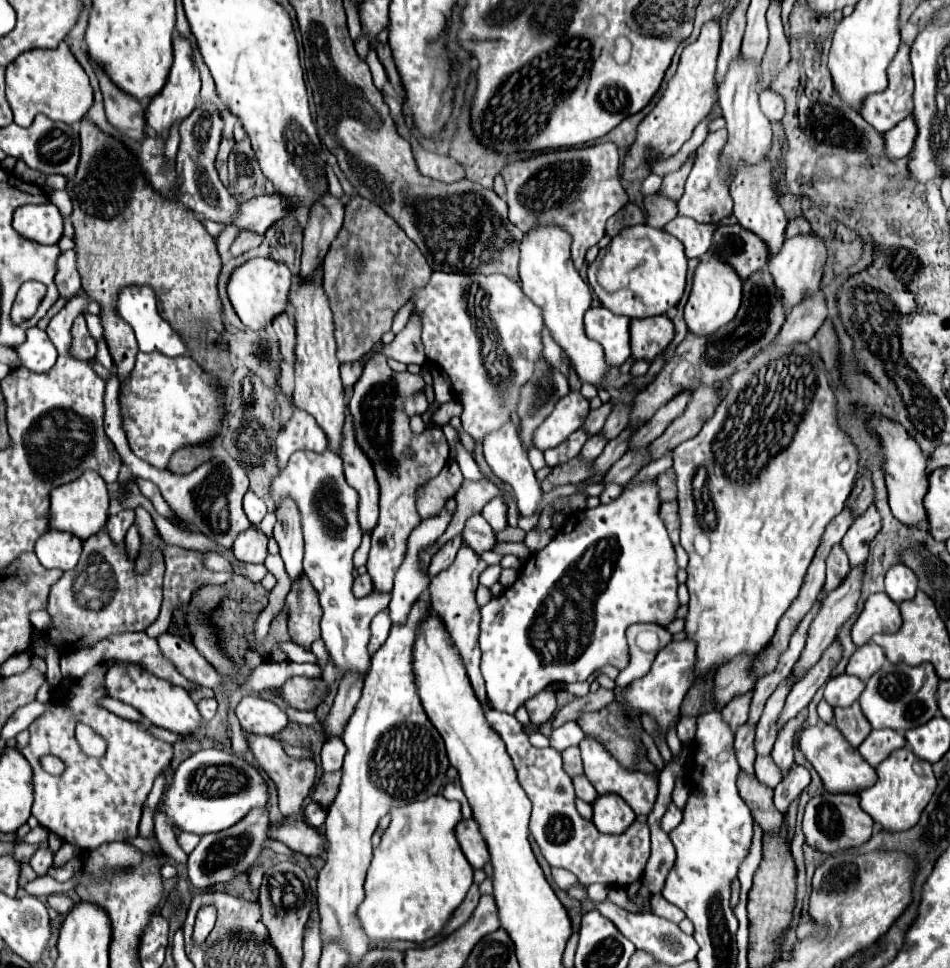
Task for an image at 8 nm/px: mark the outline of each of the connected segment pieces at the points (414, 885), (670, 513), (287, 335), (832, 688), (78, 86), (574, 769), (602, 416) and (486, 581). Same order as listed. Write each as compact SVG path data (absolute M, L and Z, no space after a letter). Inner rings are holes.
M433 795L425 801L393 807L389 813L391 823L383 833L381 843L373 851L373 859L365 879L365 899L357 909L357 919L361 921L361 927L367 937L371 937L371 941L397 939L423 943L443 929L445 921L451 917L451 911L459 907L469 887L473 885L473 867L461 853L461 845L455 837L455 827L463 819L461 805L457 805L457 801L445 799L443 795Z
M669 501L669 503L661 503L661 511L659 511L667 531L669 531L669 537L673 541L673 545L679 543L679 515L677 515L677 503L675 501Z
M283 313L281 317L273 319L273 327L281 345L281 355L285 359L285 363L289 367L295 365L295 327L291 325L291 321L287 319L287 315Z
M837 675L831 677L825 685L825 701L831 707L849 707L853 701L859 699L859 695L865 689L865 681L853 675Z
M61 41L55 49L31 49L21 53L13 63L9 63L5 81L7 101L13 109L15 123L21 127L29 127L37 113L43 113L53 121L73 125L81 121L93 105L93 89L89 85L89 77L65 41Z
M569 747L569 749L563 751L563 765L565 765L565 771L567 771L571 777L583 773L583 761L581 761L581 751L579 751L579 747Z
M609 401L609 403L603 403L599 409L589 411L589 415L585 417L585 423L583 423L581 431L583 431L583 433L587 433L589 437L597 435L597 433L599 433L599 429L603 427L603 423L605 423L607 415L611 413L611 409L613 409L613 403Z
M489 565L481 575L479 575L479 583L483 587L493 587L499 581L501 575L501 565Z

